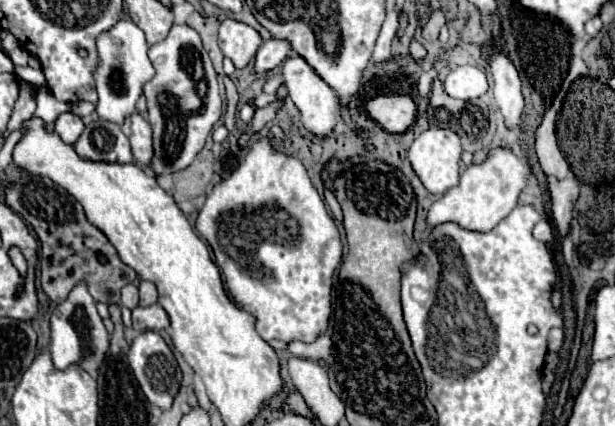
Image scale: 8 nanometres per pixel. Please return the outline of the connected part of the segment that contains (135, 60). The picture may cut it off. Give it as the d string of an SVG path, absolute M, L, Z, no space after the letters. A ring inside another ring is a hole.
M122 18L112 30L98 38L98 56L102 64L94 72L98 90L96 114L102 120L122 124L126 116L136 112L136 100L142 96L142 86L154 76L152 62L148 60L148 44L144 32L130 18Z

